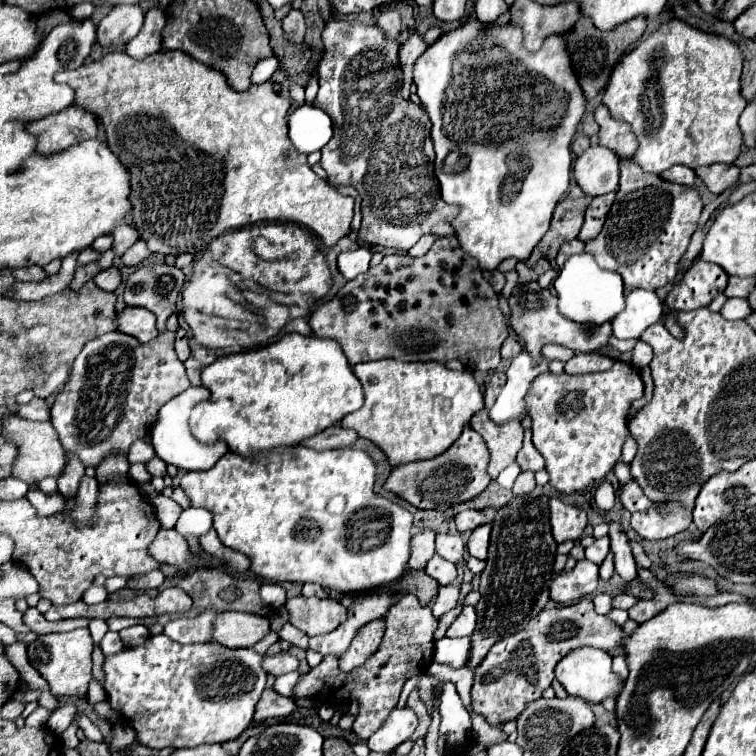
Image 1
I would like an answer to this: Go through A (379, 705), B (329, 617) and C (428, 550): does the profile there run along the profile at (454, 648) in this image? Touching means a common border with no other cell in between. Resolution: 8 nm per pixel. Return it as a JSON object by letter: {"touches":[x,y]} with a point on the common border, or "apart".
{"A":{"touches":[433,650]},"B":"apart","C":"apart"}

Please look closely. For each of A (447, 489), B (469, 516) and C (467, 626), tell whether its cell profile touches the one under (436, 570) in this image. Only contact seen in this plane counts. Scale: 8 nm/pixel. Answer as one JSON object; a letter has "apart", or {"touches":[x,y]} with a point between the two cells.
{"A":"apart","B":"apart","C":"apart"}

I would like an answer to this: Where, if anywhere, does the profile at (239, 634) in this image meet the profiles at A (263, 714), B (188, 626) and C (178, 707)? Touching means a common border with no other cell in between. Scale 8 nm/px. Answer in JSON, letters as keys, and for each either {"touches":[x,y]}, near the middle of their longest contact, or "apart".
{"A":"apart","B":{"touches":[213,627]},"C":{"touches":[231,647]}}

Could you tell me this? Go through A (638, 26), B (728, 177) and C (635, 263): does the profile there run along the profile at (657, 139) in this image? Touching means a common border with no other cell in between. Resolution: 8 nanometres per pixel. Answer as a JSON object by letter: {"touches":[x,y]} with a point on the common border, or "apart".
{"A":{"touches":[617,62]},"B":{"touches":[713,163]},"C":{"touches":[642,168]}}

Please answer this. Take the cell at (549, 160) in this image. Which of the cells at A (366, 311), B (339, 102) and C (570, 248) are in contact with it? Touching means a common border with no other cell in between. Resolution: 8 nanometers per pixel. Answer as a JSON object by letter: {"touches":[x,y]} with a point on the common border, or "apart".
{"A":{"touches":[468,254]},"B":{"touches":[434,172]},"C":"apart"}

